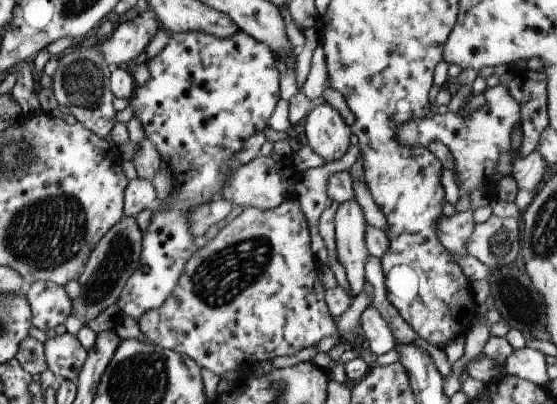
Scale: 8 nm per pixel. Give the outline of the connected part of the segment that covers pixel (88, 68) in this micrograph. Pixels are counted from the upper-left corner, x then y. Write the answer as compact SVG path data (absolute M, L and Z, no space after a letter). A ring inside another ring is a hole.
M74 45L57 59L57 68L51 75L52 95L57 103L67 107L70 114L88 131L95 133L99 138L108 136L108 132L115 123L116 112L112 108L113 93L108 87L108 76L112 67L104 61L102 54L91 47Z

